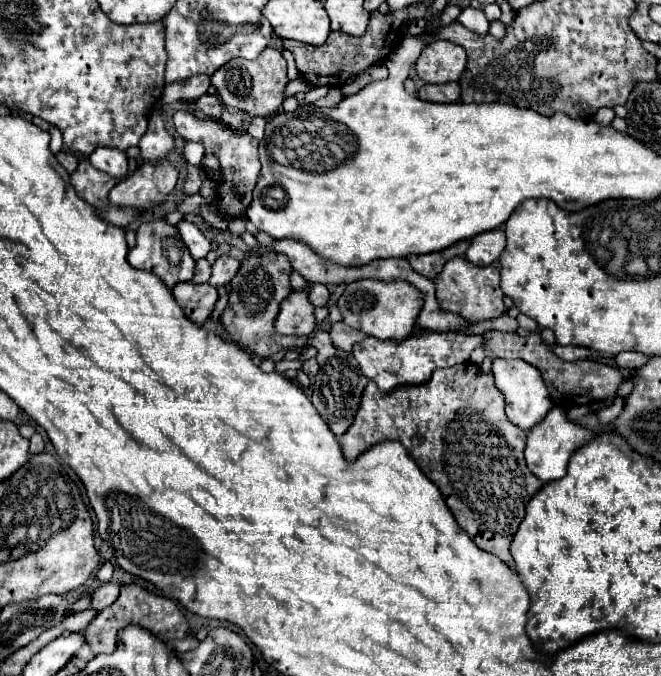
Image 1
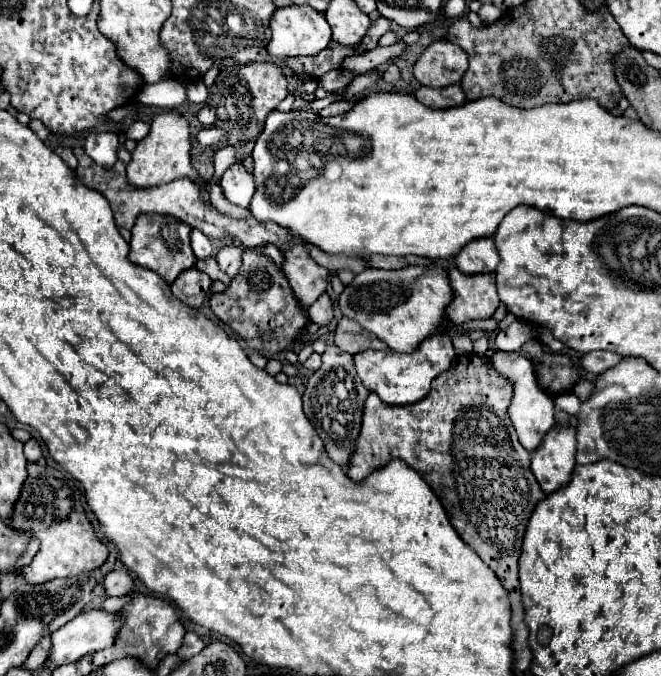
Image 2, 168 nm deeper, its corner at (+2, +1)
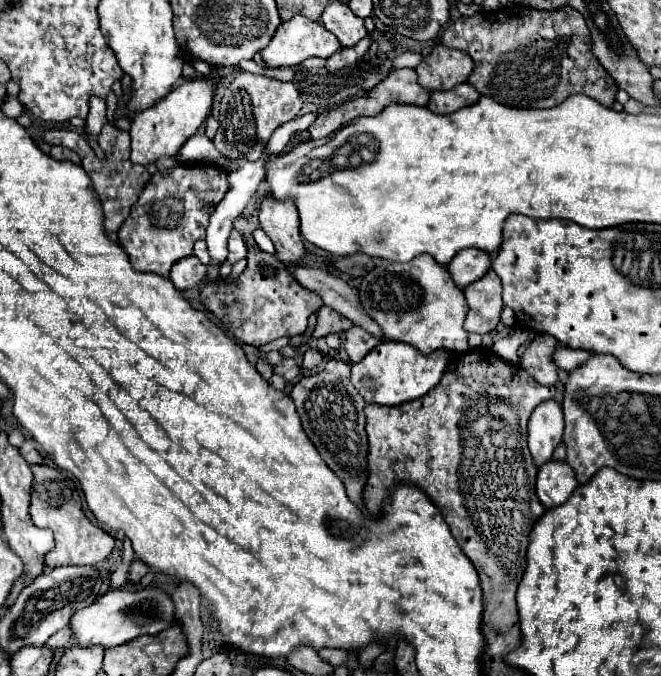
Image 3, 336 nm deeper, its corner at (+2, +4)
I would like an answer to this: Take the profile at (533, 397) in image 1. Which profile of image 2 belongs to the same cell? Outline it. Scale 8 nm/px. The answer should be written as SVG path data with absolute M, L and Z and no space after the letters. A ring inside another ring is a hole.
M496 351L492 355L492 363L500 375L504 375L506 379L510 379L514 383L514 399L512 399L512 405L508 409L508 415L514 423L514 429L518 433L520 443L532 453L534 449L538 449L538 445L544 441L544 435L556 423L554 421L554 401L550 395L546 395L542 389L538 389L538 381L534 377L532 361L528 357L524 357L522 353L518 353L518 351L514 351L514 353Z

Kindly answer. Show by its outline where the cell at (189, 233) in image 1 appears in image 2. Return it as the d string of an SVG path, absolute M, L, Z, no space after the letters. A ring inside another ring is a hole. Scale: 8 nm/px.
M198 229L192 231L192 249L194 249L194 255L196 255L198 259L206 259L206 257L210 257L210 253L212 253L210 239L206 239L206 235L200 233Z

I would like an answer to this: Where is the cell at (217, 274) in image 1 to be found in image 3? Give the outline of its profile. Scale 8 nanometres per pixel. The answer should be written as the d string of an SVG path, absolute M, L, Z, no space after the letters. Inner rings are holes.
M232 230L230 238L228 238L228 258L226 258L226 262L236 264L244 256L246 256L246 242L244 242L244 238L236 230Z

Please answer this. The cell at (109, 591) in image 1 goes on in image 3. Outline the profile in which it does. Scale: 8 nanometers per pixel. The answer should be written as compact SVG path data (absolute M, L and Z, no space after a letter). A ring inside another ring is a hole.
M134 560L132 564L130 564L130 580L128 582L140 582L142 580L142 576L146 576L148 574L148 566L142 562L142 560Z

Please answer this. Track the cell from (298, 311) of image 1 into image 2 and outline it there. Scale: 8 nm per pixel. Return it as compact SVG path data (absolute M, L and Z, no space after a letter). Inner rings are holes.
M294 245L294 249L286 249L282 271L290 281L296 299L304 309L308 309L328 285L328 271L322 269L302 245Z

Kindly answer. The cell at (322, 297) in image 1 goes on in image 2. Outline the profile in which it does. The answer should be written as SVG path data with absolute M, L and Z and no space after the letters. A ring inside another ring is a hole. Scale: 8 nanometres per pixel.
M326 293L320 295L320 297L316 299L316 303L310 305L308 313L310 313L310 321L314 321L316 325L320 325L320 327L322 327L322 325L328 325L328 323L332 321L332 317L334 317L330 297L328 297Z

